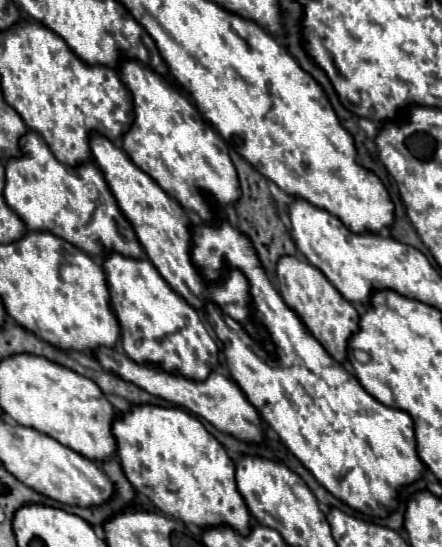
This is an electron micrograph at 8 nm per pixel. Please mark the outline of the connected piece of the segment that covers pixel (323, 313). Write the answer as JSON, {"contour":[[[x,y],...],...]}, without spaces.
{"contour":[[[282,256],[276,268],[278,274],[278,290],[282,300],[290,310],[298,314],[306,330],[324,346],[324,350],[344,364],[348,360],[346,354],[346,342],[352,338],[352,334],[358,332],[358,312],[356,308],[342,298],[342,294],[330,284],[330,280],[312,264],[298,256]]]}

